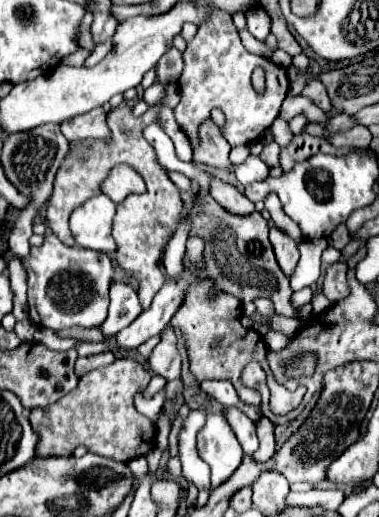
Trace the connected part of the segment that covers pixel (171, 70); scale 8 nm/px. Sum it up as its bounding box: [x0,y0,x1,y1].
[156,47,182,83]

